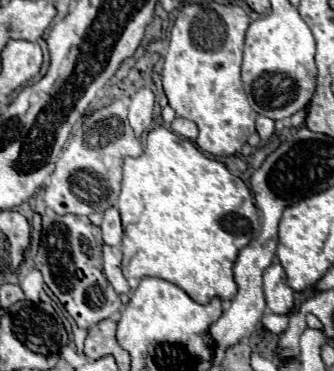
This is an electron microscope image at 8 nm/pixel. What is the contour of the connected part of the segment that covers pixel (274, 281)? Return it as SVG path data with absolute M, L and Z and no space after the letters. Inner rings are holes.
M272 263L264 271L264 295L272 313L288 313L294 307L294 291L286 283L286 273L280 263Z

